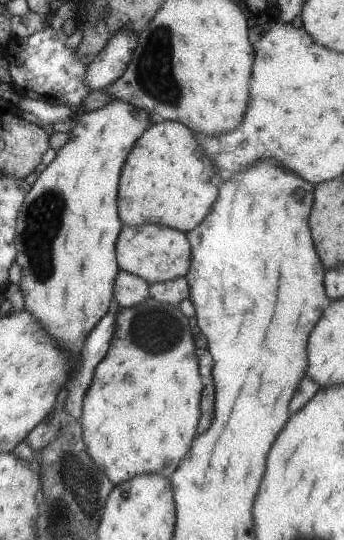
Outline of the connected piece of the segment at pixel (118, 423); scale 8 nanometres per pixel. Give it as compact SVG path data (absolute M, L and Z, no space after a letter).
M146 296L136 305L121 307L115 313L116 329L109 341L108 353L94 368L90 387L81 407L81 436L91 460L116 485L140 474L157 473L170 477L178 467L198 423L198 399L202 391L194 342L186 318L178 306Z

